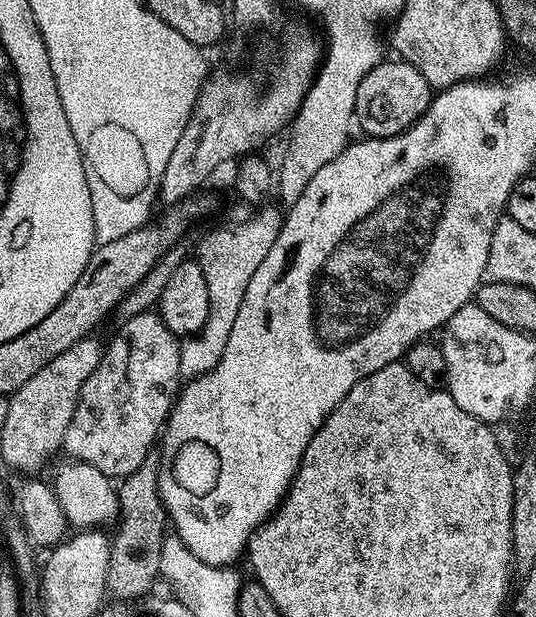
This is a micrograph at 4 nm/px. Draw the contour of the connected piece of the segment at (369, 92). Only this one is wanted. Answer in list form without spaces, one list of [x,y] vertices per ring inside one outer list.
[[[392,59],[374,66],[359,82],[356,107],[361,108],[361,124],[365,127],[364,135],[369,138],[399,136],[413,127],[429,108],[431,89],[427,78],[423,78],[414,64]]]

